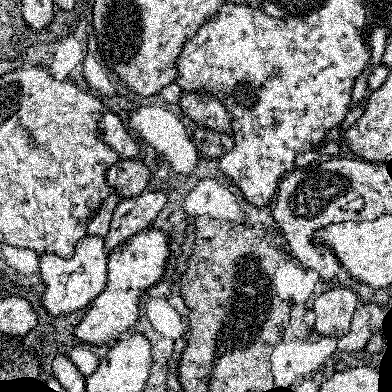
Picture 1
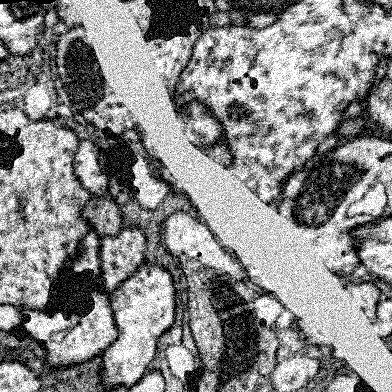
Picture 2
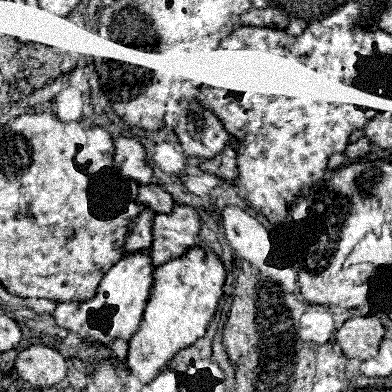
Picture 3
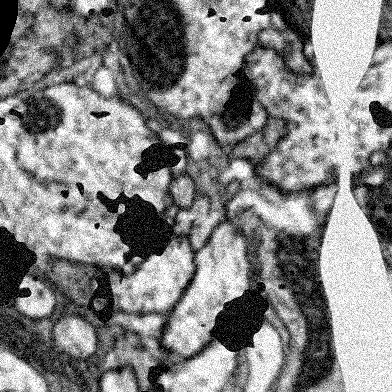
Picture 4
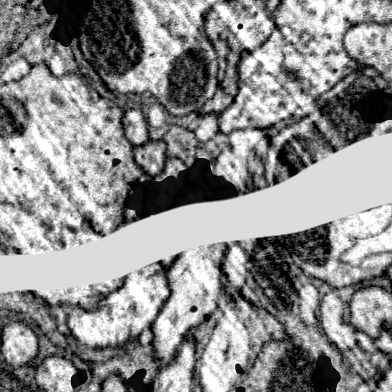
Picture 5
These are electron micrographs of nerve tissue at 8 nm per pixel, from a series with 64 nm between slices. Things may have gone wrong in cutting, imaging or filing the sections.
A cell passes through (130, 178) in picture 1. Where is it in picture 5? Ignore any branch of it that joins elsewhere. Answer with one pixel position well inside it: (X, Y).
(151, 156)

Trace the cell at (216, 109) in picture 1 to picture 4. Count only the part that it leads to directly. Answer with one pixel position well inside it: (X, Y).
(187, 46)

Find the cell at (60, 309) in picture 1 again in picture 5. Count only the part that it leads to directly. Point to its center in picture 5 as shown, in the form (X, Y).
(128, 312)

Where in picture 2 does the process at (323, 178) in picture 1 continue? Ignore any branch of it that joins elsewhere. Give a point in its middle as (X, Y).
(317, 198)

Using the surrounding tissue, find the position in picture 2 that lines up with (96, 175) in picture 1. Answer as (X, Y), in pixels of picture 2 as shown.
(68, 216)

